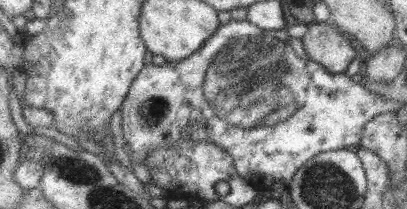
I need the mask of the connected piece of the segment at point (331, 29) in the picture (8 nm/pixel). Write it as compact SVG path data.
M331 21L309 24L308 31L300 41L310 59L332 74L345 73L350 63L357 58L348 35Z

